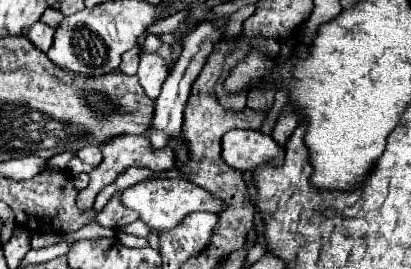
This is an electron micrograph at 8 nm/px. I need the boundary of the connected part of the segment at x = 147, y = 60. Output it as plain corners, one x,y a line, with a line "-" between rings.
141,53
141,63
139,63
139,83
149,97
157,97
161,91
161,85
169,74
169,67
165,60
157,53

